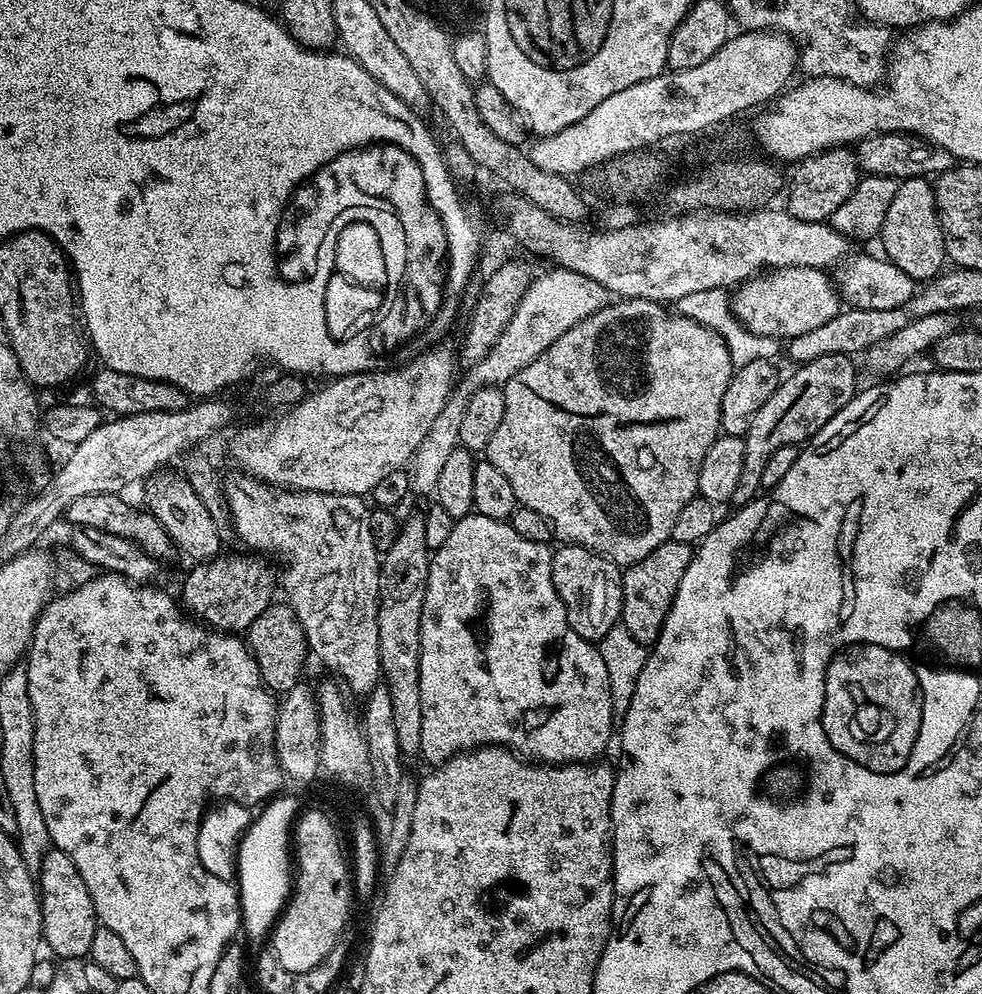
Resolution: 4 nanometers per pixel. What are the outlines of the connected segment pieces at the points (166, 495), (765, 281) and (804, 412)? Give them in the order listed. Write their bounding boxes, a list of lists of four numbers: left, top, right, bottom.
[[147,474,222,562],[730,268,842,338],[731,354,858,505]]

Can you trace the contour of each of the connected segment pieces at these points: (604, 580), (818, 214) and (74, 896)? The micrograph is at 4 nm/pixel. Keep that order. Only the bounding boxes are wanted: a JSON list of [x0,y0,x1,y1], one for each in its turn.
[[552,544,622,642],[786,147,862,222],[38,847,98,961]]

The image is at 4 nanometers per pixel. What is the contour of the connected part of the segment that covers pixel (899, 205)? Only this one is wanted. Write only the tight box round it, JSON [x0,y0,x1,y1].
[878,176,945,282]

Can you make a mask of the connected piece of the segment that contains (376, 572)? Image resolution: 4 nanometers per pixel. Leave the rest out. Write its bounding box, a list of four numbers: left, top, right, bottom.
[224,474,382,698]

